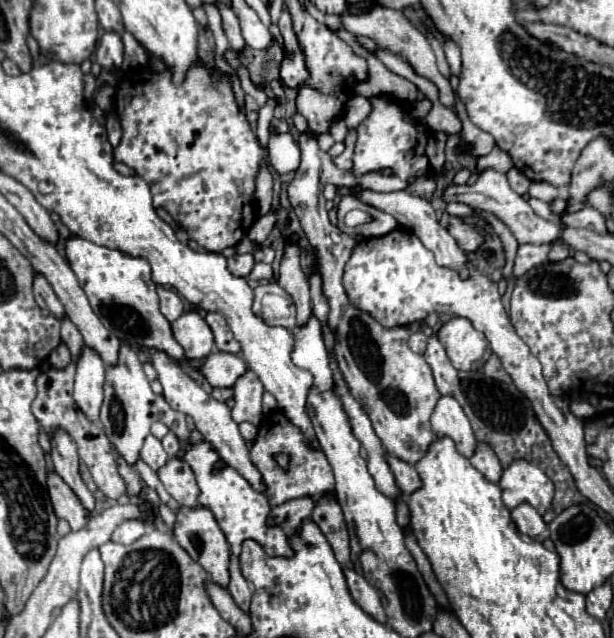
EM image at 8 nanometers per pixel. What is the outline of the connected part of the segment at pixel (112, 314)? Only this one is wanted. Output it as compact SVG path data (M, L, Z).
M71 237L67 241L67 259L95 315L109 333L121 341L127 339L127 343L135 343L137 347L163 351L175 361L185 361L183 347L175 341L169 321L159 311L159 297L155 283L151 281L151 267L145 259L135 259L127 253L95 245L81 237Z

